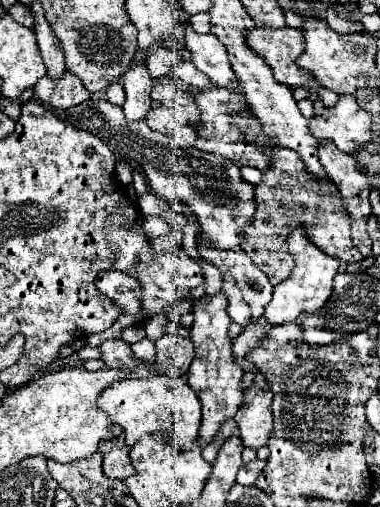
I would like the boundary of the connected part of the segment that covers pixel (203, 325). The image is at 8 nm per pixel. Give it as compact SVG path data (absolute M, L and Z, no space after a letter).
M218 293L214 297L202 297L194 301L194 325L192 325L192 343L196 355L190 369L188 369L188 385L194 389L202 403L202 425L200 425L200 439L202 443L212 443L220 431L220 425L226 419L232 419L236 411L242 407L244 391L242 391L242 377L244 371L234 365L232 361L232 341L228 339L230 317L226 313L226 295Z

